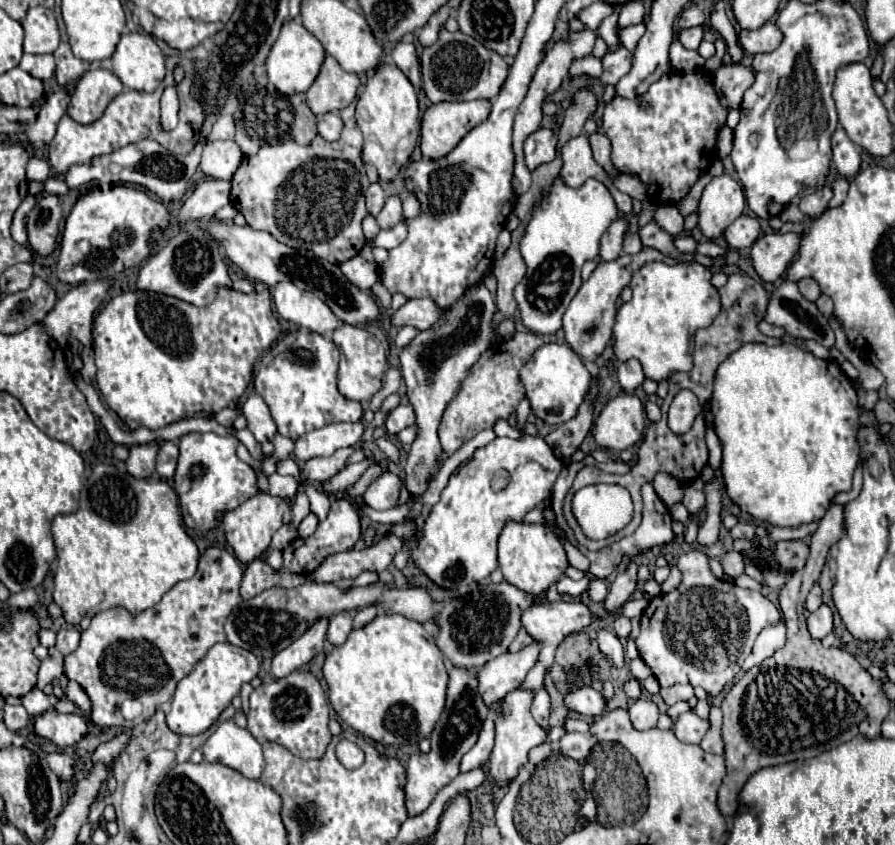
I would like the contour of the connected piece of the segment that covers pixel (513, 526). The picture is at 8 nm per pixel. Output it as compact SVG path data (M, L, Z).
M507 522L499 536L499 568L505 580L527 594L541 594L557 584L565 574L569 562L561 540L545 524Z

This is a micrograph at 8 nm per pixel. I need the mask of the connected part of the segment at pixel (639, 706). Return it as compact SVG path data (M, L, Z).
M637 700L629 706L629 716L637 730L651 730L657 726L659 710L651 700Z

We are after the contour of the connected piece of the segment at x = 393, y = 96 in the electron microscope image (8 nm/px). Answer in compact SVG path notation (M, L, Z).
M383 64L365 86L357 102L357 126L363 132L363 150L361 158L365 164L373 164L377 168L379 178L391 180L399 174L399 170L409 162L415 146L419 144L419 106L417 92L413 84L395 68L393 64Z

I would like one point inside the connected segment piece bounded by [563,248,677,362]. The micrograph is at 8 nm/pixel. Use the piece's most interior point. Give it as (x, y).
(588, 321)

